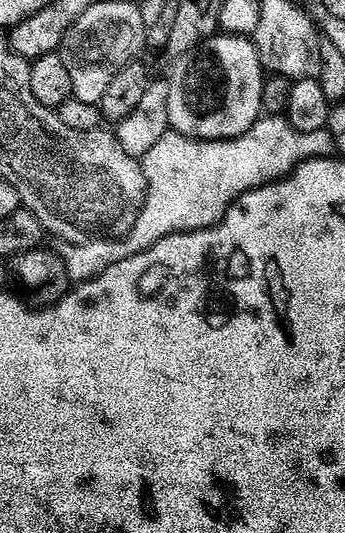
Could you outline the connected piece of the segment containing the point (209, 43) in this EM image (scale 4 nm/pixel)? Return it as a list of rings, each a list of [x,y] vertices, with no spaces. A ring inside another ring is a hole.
[[[214,33],[209,38],[204,39],[193,47],[187,53],[183,53],[178,59],[172,60],[173,67],[167,74],[167,82],[169,88],[167,89],[167,117],[169,118],[170,128],[178,135],[186,135],[192,139],[233,139],[239,133],[243,133],[247,129],[251,129],[251,125],[256,119],[262,118],[263,112],[261,109],[261,94],[263,93],[263,85],[265,84],[266,76],[263,74],[263,68],[257,50],[253,44],[252,38],[242,35],[230,35],[224,33]]]

